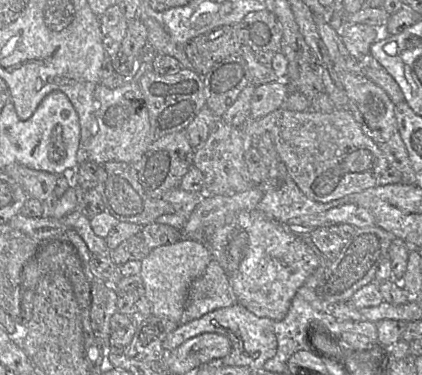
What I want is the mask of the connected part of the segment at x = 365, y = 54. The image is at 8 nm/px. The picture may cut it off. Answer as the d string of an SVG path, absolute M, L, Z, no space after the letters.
M345 24L345 26L343 27L343 29L341 31L337 31L346 47L346 49L348 50L348 52L350 53L350 55L352 55L354 58L356 58L358 61L360 61L363 66L364 65L368 65L370 67L380 67L382 68L382 66L371 56L370 54L370 47L371 45L380 39L385 39L388 36L393 36L393 35L388 35L387 33L384 34L384 31L381 28L376 28L376 27L372 27L366 24Z

